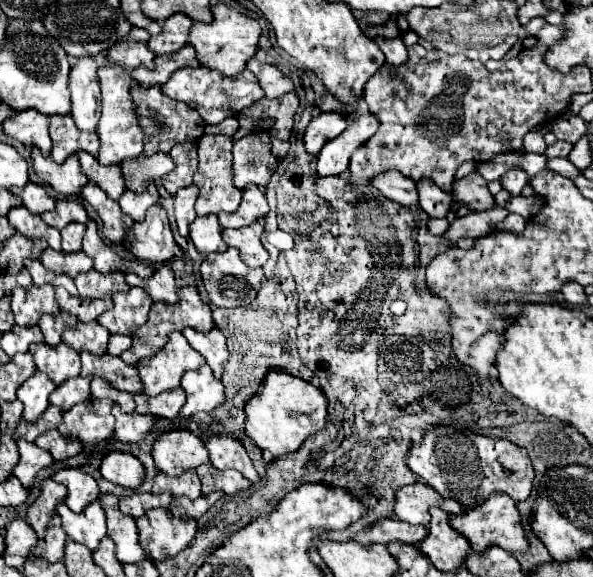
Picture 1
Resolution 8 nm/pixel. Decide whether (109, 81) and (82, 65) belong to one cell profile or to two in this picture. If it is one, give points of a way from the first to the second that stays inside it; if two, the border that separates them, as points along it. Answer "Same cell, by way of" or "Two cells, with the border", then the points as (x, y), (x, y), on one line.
Two cells, with the border (97, 133), (99, 117), (101, 114), (101, 90), (99, 78), (97, 75), (97, 71), (100, 65)

